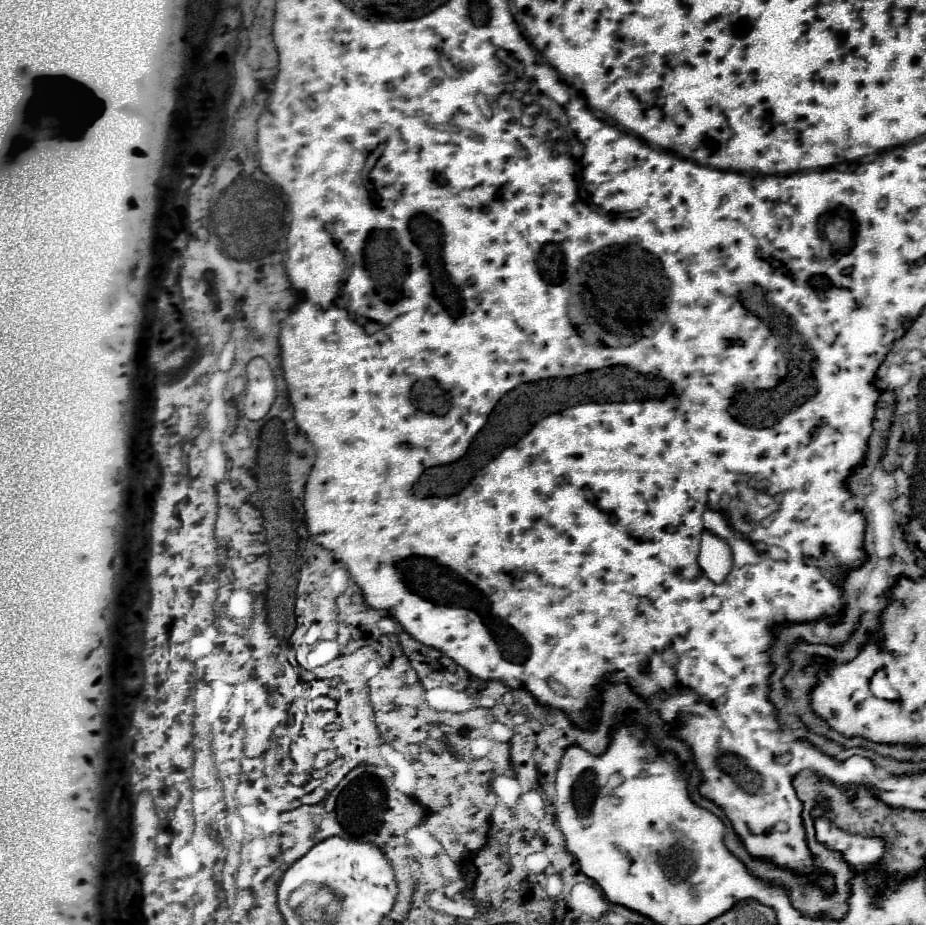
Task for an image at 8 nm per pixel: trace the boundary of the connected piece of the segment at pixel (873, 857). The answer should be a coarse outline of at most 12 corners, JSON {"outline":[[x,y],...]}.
{"outline":[[816,818],[816,836],[840,850],[858,870],[872,868],[884,853],[880,838],[838,830]]}

